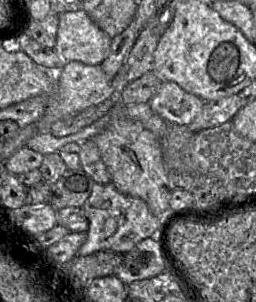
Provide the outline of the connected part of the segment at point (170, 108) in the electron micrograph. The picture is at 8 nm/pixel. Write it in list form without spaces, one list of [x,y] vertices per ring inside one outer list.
[[[172,81],[162,82],[159,91],[150,99],[154,113],[164,120],[179,125],[189,125],[203,108],[204,101],[182,89]]]

